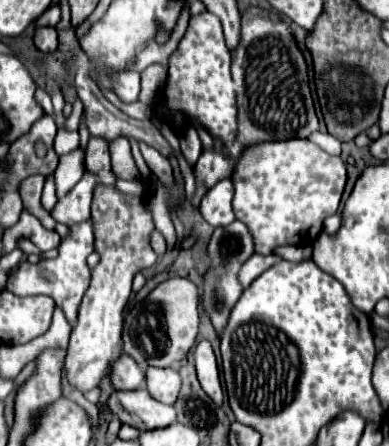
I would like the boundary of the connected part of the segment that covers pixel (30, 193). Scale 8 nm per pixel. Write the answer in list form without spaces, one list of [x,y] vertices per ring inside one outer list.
[[[32,175],[28,179],[22,181],[22,187],[20,187],[20,195],[22,195],[22,201],[24,201],[24,207],[34,213],[42,225],[46,229],[54,229],[56,221],[50,217],[50,213],[42,207],[40,203],[40,197],[42,197],[42,187],[44,187],[44,177],[42,175]]]

